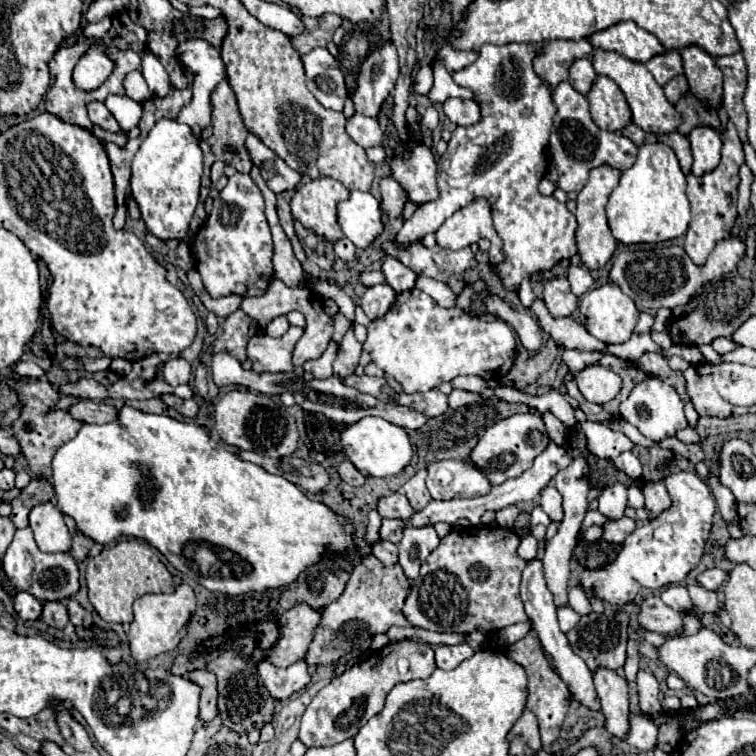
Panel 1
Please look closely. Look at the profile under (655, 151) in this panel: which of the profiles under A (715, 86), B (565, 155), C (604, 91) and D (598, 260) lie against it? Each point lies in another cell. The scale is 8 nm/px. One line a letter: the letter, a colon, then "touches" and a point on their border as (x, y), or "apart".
A: apart
B: touches (633, 162)
C: apart
D: touches (605, 211)

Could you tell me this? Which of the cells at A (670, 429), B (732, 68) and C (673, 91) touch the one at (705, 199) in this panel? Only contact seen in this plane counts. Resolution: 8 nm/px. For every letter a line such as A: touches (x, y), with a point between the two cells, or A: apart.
A: apart
B: touches (736, 130)
C: apart

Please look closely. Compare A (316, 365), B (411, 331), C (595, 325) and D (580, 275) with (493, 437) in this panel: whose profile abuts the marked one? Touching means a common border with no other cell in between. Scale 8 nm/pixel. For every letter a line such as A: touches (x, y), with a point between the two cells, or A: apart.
A: apart
B: apart
C: apart
D: apart

